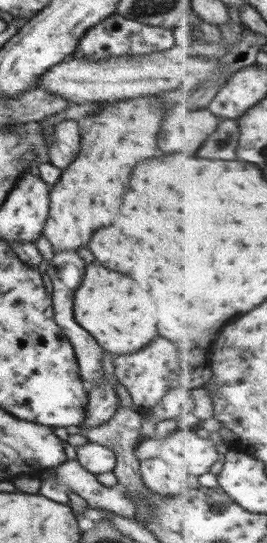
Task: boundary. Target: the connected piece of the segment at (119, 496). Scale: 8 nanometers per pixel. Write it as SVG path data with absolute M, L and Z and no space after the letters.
M74 458L72 460L62 461L62 464L53 468L53 475L46 480L41 480L40 490L38 494L54 500L54 502L60 502L60 504L69 504L69 496L73 492L86 502L86 506L90 508L101 508L102 510L108 510L118 516L124 516L126 518L134 517L136 514L136 504L123 493L122 488L118 485L112 487L106 487L100 485L95 479L95 475L86 472Z

